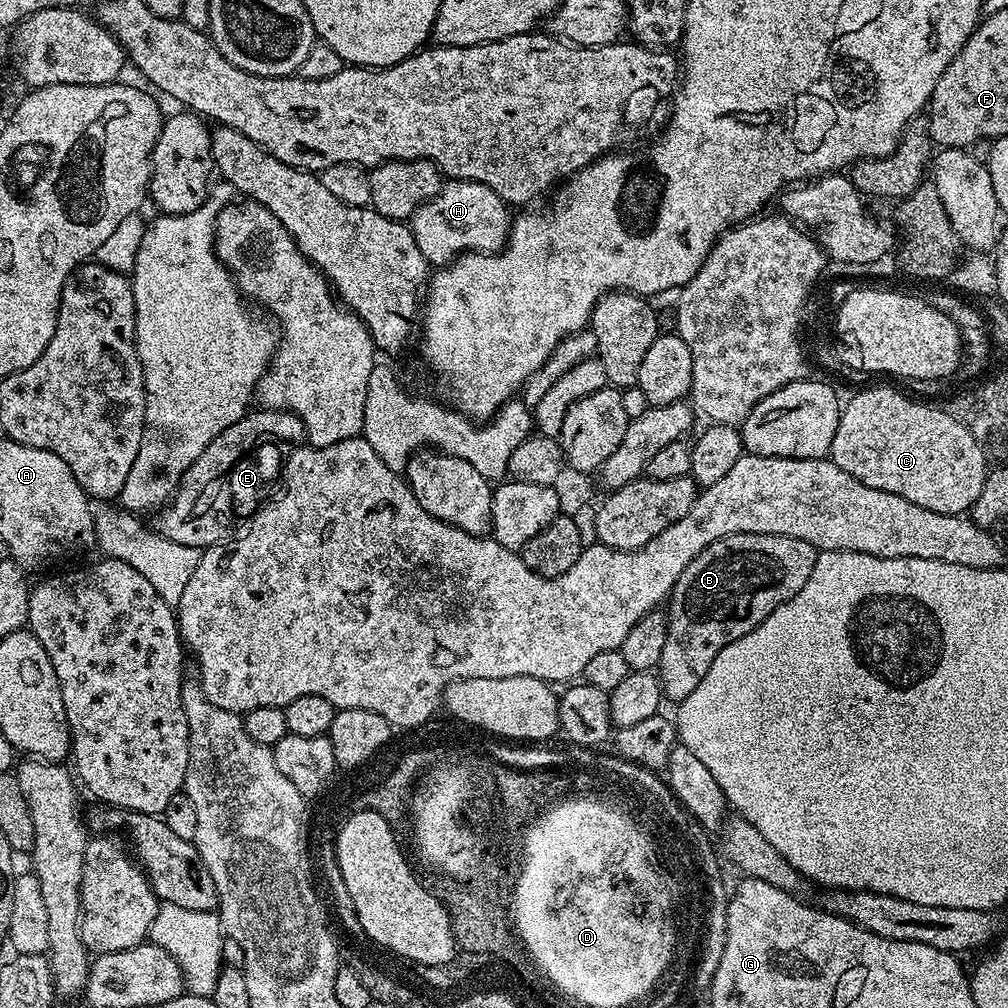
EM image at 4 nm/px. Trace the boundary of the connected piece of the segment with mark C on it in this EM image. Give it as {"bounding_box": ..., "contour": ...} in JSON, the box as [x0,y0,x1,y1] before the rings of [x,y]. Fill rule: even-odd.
{"bounding_box":[830,388,990,516],"contour":[[[864,388],[846,400],[830,458],[874,490],[898,494],[914,506],[951,516],[972,509],[990,471],[984,449],[962,422],[954,422],[943,407],[919,404],[892,388]]]}

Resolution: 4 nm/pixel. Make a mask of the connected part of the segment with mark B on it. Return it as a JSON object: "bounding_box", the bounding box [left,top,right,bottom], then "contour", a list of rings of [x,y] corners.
{"bounding_box":[658,534,818,701],"contour":[[[730,534],[718,542],[710,542],[686,570],[678,578],[672,588],[672,595],[666,601],[668,629],[666,644],[662,646],[662,658],[658,665],[660,687],[664,689],[665,697],[670,701],[684,700],[697,688],[698,682],[706,678],[706,670],[710,670],[710,662],[718,658],[718,654],[726,646],[738,642],[750,630],[754,630],[778,606],[790,602],[802,586],[806,586],[806,578],[810,578],[810,570],[814,570],[814,562],[818,549],[810,542],[775,536],[774,534]]]}

